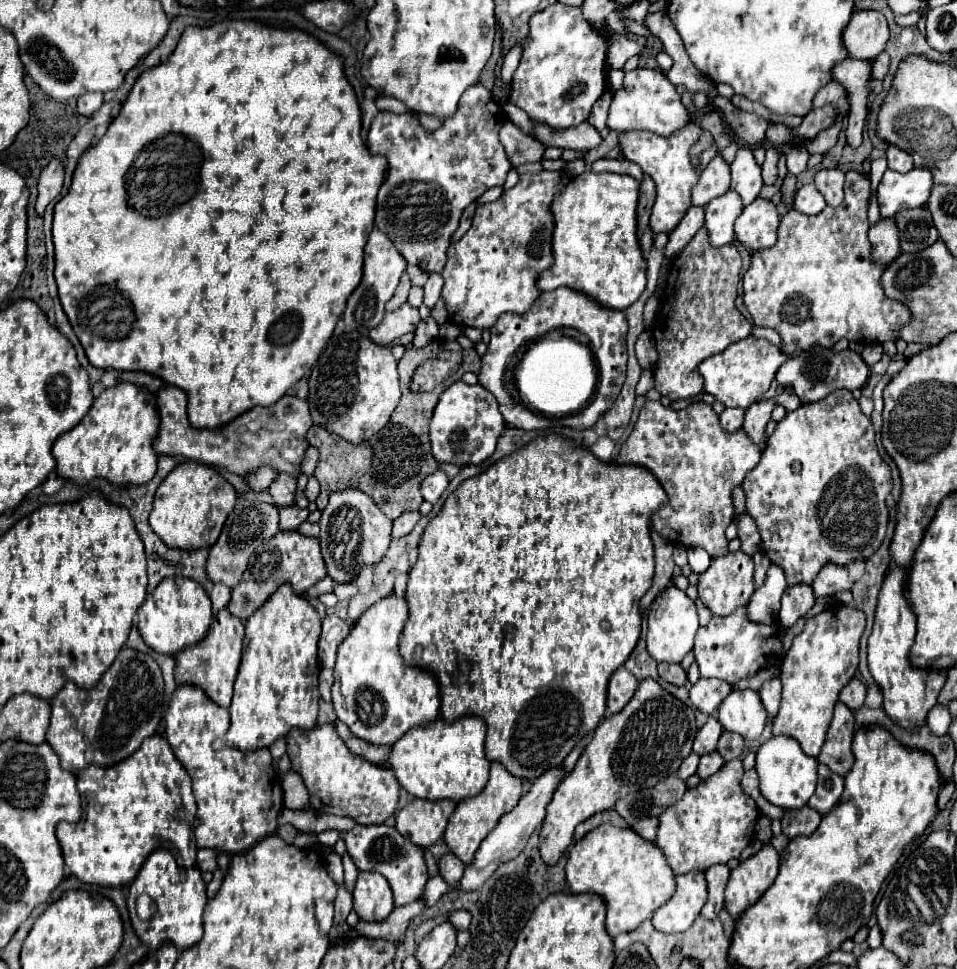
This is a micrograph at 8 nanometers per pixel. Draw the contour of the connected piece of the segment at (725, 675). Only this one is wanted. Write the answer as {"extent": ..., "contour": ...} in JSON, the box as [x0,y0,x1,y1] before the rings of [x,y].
{"extent":[694,608,786,684],"contour":[[[740,608],[728,616],[714,616],[708,626],[700,628],[694,642],[694,654],[700,666],[702,678],[720,678],[736,684],[748,674],[756,674],[764,664],[782,654],[782,636],[786,628],[778,622],[772,626],[760,626],[746,620],[746,608]]]}

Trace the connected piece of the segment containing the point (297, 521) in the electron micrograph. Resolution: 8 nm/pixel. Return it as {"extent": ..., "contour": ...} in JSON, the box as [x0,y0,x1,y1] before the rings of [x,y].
{"extent":[280,506,308,530],"contour":[[[292,506],[292,510],[280,510],[280,530],[298,530],[302,522],[308,518],[308,508]]]}

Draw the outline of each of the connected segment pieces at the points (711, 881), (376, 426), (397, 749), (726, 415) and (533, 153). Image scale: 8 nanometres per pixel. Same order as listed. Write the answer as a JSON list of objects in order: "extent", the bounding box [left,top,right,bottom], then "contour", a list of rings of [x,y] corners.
[{"extent":[702,864,730,918],"contour":[[[716,864],[712,868],[708,868],[706,872],[706,882],[708,882],[708,902],[702,908],[702,916],[704,918],[716,918],[718,912],[724,906],[724,888],[726,882],[730,878],[730,870],[724,864]]]},{"extent":[308,332,400,444],"contour":[[[342,332],[332,336],[312,368],[308,386],[308,406],[314,424],[326,428],[350,444],[362,444],[378,434],[388,424],[400,402],[398,370],[392,350],[358,332]]]},{"extent":[388,716,490,802],"contour":[[[464,716],[450,724],[438,718],[424,730],[412,730],[412,734],[404,734],[404,738],[392,746],[388,766],[394,770],[398,784],[414,798],[448,798],[462,802],[464,798],[480,794],[488,782],[490,762],[484,756],[484,736],[486,724],[476,716]]]},{"extent":[720,408,744,430],"contour":[[[726,408],[720,416],[720,426],[724,426],[724,430],[738,430],[742,428],[742,420],[744,420],[744,410],[740,408]]]},{"extent":[500,120,544,166],"contour":[[[506,120],[504,126],[500,128],[500,142],[504,144],[506,154],[514,166],[526,162],[540,162],[544,156],[544,146],[538,140],[526,136],[510,120]]]}]

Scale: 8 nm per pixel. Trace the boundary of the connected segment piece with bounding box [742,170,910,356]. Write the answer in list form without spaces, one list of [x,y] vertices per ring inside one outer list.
[[[850,170],[846,172],[844,186],[844,202],[838,208],[826,206],[816,216],[804,216],[796,210],[790,210],[778,228],[778,240],[772,248],[754,254],[750,260],[750,268],[742,278],[744,288],[744,306],[752,316],[756,326],[774,328],[782,338],[782,354],[792,354],[796,350],[806,350],[808,346],[822,344],[826,348],[834,346],[838,340],[846,338],[850,342],[886,342],[898,340],[896,330],[908,324],[910,310],[898,302],[886,298],[880,290],[880,274],[884,266],[872,266],[868,260],[870,242],[868,242],[868,194],[870,180],[868,176]]]

